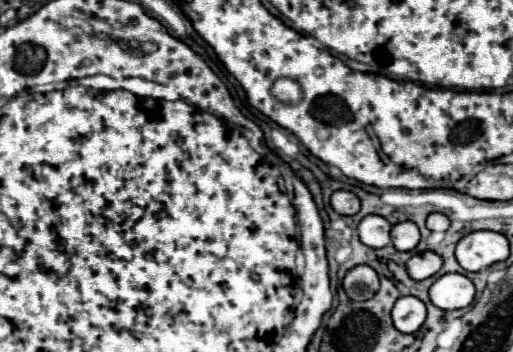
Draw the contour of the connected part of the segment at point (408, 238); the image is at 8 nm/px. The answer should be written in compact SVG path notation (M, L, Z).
M400 222L392 226L392 244L396 250L412 252L420 242L420 230L414 222Z

